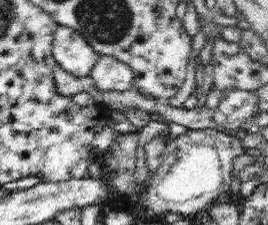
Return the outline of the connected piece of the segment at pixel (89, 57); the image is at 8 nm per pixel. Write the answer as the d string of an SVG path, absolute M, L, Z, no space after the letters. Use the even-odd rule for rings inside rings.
M58 25L53 38L52 54L57 66L75 78L90 76L101 54L73 28Z

